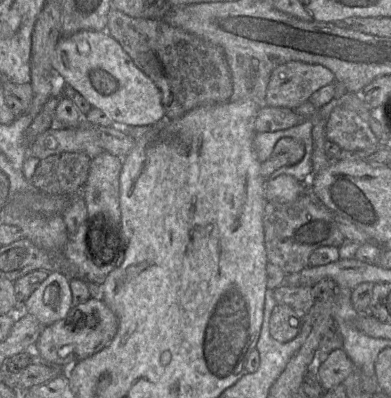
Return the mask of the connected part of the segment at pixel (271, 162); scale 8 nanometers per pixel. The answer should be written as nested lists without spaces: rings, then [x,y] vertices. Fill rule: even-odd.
[[[281,138],[275,144],[271,156],[261,164],[261,174],[266,180],[277,169],[293,166],[300,162],[305,154],[305,146],[294,138]]]

